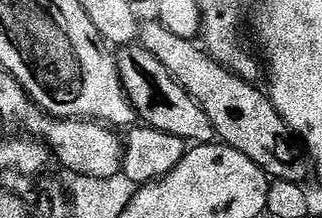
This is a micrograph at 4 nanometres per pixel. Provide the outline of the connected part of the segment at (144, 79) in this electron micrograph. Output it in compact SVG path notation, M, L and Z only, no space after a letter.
M140 45L122 47L116 52L117 67L121 70L123 89L137 111L137 118L144 126L153 127L156 131L171 133L171 137L179 137L189 145L211 143L217 139L215 125L211 125L211 117L203 113L203 109L171 77L171 73L154 57L149 50Z

